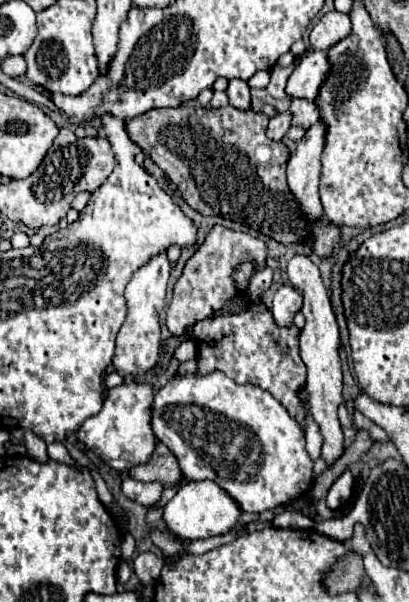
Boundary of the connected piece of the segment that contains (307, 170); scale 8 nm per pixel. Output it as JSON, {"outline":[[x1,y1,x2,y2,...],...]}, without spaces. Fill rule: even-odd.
{"outline":[[313,124,305,136,297,142,287,162,287,184,293,192,303,218,307,222,319,222,323,216,319,200,319,172,321,172,321,148,325,146,325,126]]}

